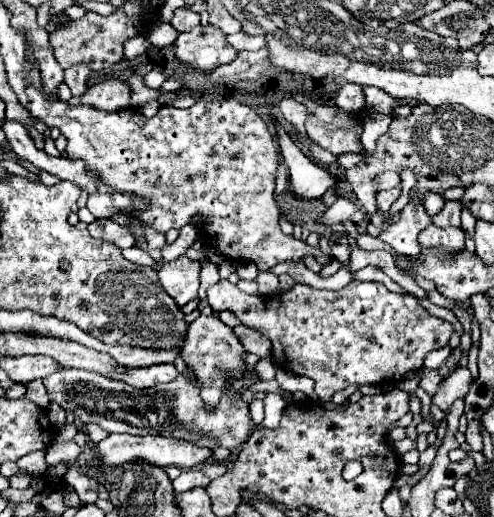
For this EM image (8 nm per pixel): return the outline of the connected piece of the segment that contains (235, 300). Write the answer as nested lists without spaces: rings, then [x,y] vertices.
[[[220,280],[216,286],[208,288],[206,300],[214,312],[232,310],[244,326],[268,336],[272,342],[274,362],[288,372],[312,378],[314,392],[318,394],[318,398],[322,402],[330,402],[330,398],[338,390],[344,390],[350,384],[360,386],[360,384],[398,382],[406,372],[420,370],[426,354],[444,348],[454,332],[449,322],[428,314],[428,310],[424,310],[418,298],[412,294],[390,292],[380,282],[372,282],[372,290],[368,288],[368,294],[372,294],[370,298],[360,298],[358,294],[366,294],[366,290],[358,292],[358,288],[352,288],[348,284],[342,290],[332,292],[332,290],[316,290],[306,284],[296,284],[288,292],[260,298],[240,292],[238,286],[230,284],[228,280]]]

